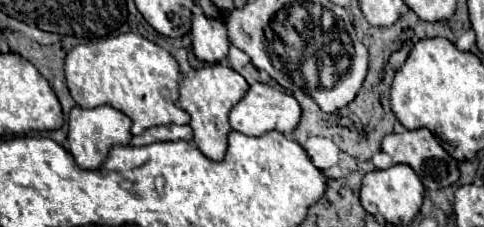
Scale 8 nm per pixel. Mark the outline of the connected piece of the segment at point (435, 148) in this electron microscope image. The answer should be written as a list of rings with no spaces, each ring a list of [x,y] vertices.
[[[427,128],[405,130],[403,134],[389,134],[383,138],[381,150],[393,158],[393,164],[411,166],[427,190],[441,190],[441,188],[453,186],[461,176],[459,162],[453,156],[449,156],[449,152],[437,142],[437,138]]]

